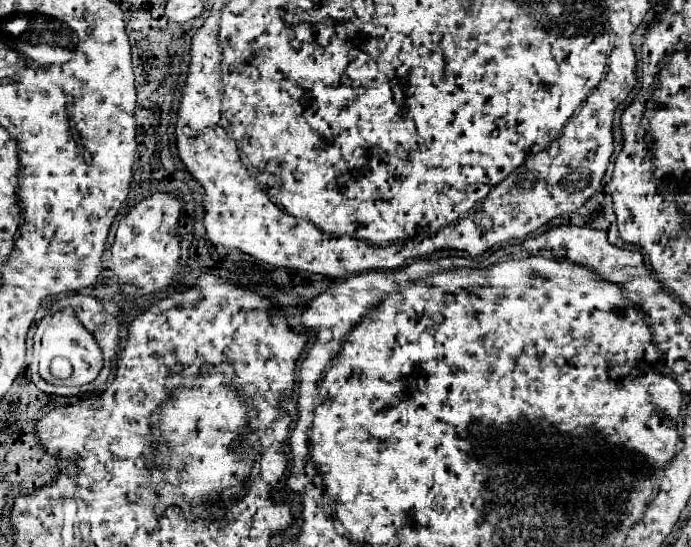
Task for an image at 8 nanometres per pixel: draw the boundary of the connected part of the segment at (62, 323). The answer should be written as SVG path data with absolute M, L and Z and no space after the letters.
M69 308L53 314L53 318L51 318L51 322L49 322L49 326L47 326L45 334L43 334L43 358L39 362L39 370L45 368L49 372L49 364L51 364L51 360L55 356L67 358L71 362L71 366L73 366L71 376L65 378L65 382L63 382L67 386L83 386L83 384L93 382L97 378L101 366L103 366L101 350L97 346L95 338L83 326L79 326L79 320L75 318L73 310L69 310Z

